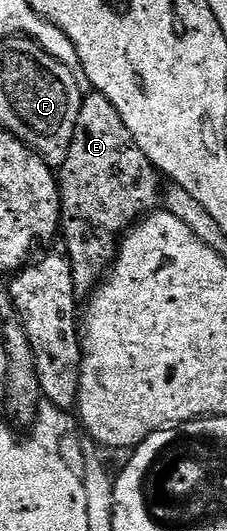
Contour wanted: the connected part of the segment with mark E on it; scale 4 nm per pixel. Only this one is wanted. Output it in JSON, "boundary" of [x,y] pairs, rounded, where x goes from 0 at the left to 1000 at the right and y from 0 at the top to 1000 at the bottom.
{"boundary":[[[383,175],[330,230],[304,296],[256,316],[251,335],[269,446],[295,454],[286,478],[322,507],[330,554],[383,559],[502,497],[533,444],[705,388],[709,331],[581,269],[551,228],[485,190],[432,175]]]}

